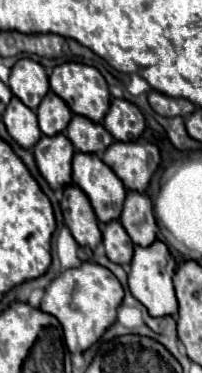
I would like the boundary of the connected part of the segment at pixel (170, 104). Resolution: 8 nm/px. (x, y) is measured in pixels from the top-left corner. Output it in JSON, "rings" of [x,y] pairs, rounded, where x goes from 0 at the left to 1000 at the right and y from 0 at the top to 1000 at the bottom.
{"rings":[[[748,244],[738,255],[738,282],[807,314],[886,314],[896,308],[896,287],[886,271],[827,255],[797,255],[777,244]]]}

